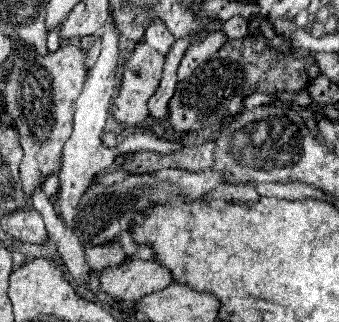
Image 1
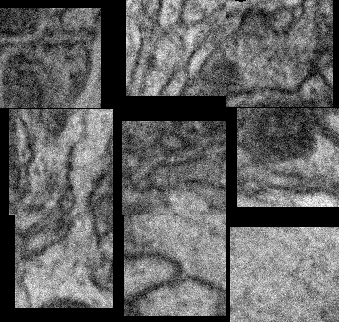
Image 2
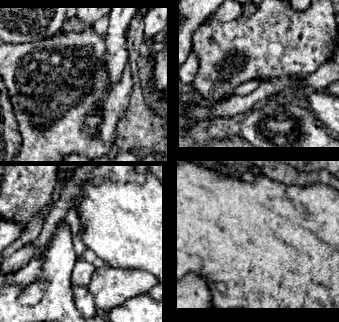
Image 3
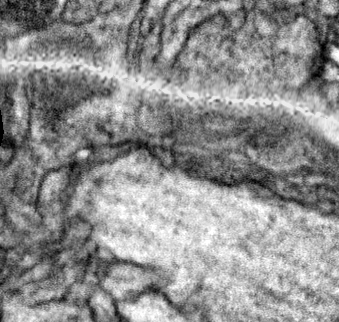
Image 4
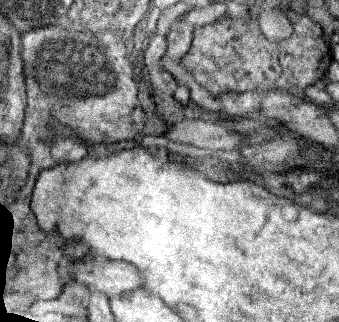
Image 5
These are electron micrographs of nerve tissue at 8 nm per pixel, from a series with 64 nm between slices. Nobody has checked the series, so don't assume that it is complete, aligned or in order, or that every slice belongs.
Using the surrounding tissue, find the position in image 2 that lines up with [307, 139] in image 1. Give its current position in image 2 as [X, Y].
[317, 130]

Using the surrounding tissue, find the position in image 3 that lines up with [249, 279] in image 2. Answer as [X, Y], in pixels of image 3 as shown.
[253, 253]

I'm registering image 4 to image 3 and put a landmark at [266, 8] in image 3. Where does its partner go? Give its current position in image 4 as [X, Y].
[251, 22]

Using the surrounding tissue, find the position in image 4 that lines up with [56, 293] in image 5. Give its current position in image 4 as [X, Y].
[62, 294]

